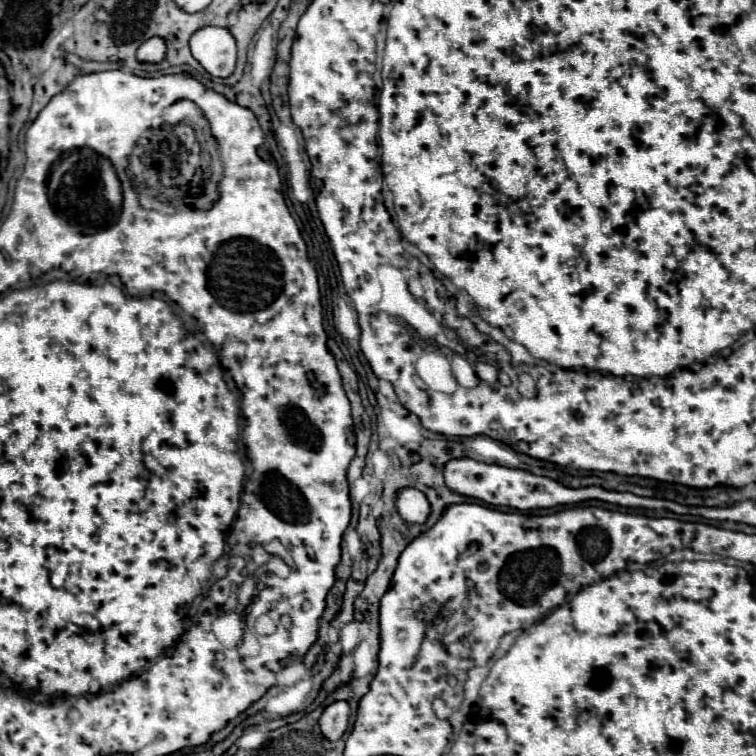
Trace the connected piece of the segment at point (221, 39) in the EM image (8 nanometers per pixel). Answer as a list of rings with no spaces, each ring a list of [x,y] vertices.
[[[206,26],[190,38],[192,56],[212,74],[228,78],[236,66],[236,42],[228,30]]]

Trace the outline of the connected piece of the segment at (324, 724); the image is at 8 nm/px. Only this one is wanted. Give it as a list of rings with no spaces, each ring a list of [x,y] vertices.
[[[334,702],[330,704],[322,718],[320,718],[320,730],[322,736],[330,742],[340,740],[348,728],[348,718],[350,718],[350,706],[346,702]]]

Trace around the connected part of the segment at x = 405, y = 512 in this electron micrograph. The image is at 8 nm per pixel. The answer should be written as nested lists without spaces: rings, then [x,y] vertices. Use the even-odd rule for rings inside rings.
[[[406,488],[398,494],[398,500],[396,500],[396,506],[398,506],[398,512],[400,516],[410,522],[410,524],[424,524],[430,516],[430,502],[428,498],[414,490],[414,488]]]

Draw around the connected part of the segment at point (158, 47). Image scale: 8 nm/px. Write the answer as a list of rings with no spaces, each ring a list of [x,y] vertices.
[[[154,36],[154,38],[146,40],[146,42],[138,48],[136,58],[138,58],[140,62],[160,62],[160,60],[164,58],[164,54],[166,54],[166,44],[164,44],[164,40],[158,38],[158,36]]]

